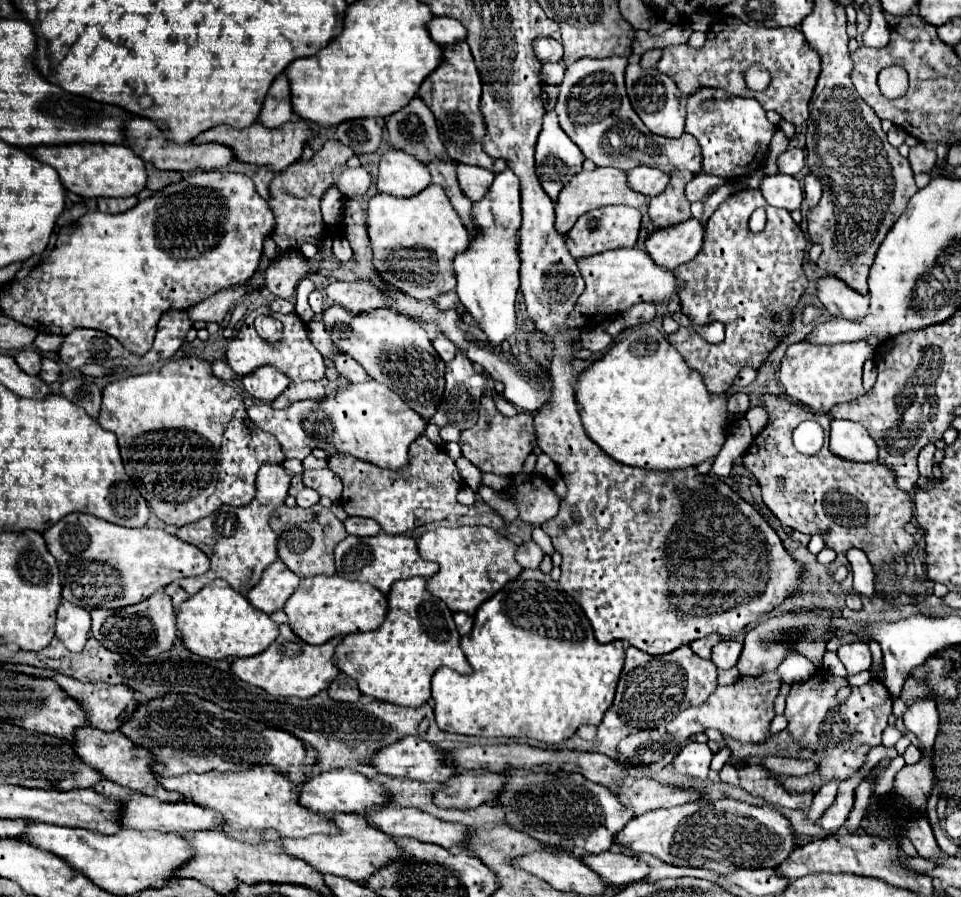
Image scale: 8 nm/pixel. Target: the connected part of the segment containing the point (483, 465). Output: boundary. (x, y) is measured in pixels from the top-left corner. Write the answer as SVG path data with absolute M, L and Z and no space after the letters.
M482 396L478 422L470 430L464 430L458 442L462 446L462 456L468 458L474 466L478 466L482 472L512 476L514 472L522 470L524 460L528 458L528 454L536 444L532 414L518 412L516 416L506 418L498 412L492 396Z

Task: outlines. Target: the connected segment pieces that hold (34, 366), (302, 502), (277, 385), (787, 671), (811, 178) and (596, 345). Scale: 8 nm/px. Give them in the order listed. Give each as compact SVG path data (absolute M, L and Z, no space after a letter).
M26 348L26 350L20 350L16 354L16 364L26 372L26 374L38 374L40 372L40 354L32 348Z
M304 488L304 490L296 496L296 504L298 504L300 508L310 508L310 506L314 506L318 500L320 500L320 496L318 496L318 492L314 492L312 488Z
M272 366L256 368L254 372L244 376L246 392L264 402L272 402L274 398L278 398L288 388L288 384L290 380L282 372L278 372L278 368Z
M790 650L788 656L780 662L780 666L778 666L776 672L780 674L782 682L796 684L796 682L808 680L816 670L818 670L818 666L812 660L808 660L806 656L802 656L798 650Z
M808 174L804 180L804 200L808 202L810 208L814 208L820 202L822 196L822 184L814 174Z
M602 328L584 330L584 334L582 334L582 348L588 348L592 352L602 352L610 344L612 344L612 336L608 332L604 332Z

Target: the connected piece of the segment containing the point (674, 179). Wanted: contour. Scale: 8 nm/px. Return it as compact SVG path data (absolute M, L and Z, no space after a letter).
M672 172L668 188L650 200L648 216L656 228L668 228L690 218L690 202L684 188L692 178L692 172Z

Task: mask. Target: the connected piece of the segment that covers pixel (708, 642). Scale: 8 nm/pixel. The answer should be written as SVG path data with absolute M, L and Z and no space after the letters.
M710 634L710 636L706 636L706 638L694 640L694 642L690 644L690 648L692 648L700 658L708 660L710 654L712 654L712 648L714 648L720 640L722 640L722 636L718 636L718 634Z

